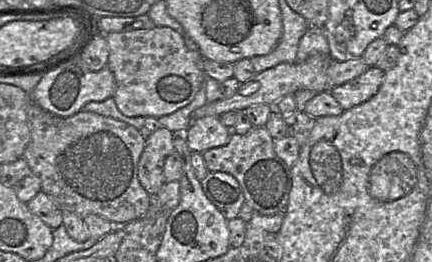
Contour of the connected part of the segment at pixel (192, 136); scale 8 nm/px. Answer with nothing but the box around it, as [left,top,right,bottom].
[184,116,231,153]

